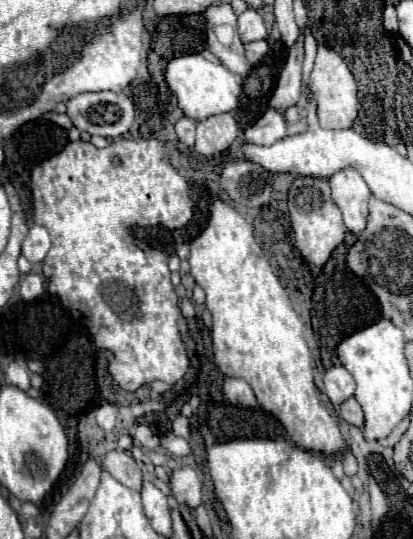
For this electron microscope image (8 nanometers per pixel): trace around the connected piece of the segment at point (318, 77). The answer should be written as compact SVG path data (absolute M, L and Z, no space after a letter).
M318 44L318 56L314 62L310 88L314 92L314 98L318 102L318 120L322 128L328 130L340 130L340 128L352 128L352 122L358 116L358 98L356 98L356 80L344 62L344 58L330 46L330 44Z

